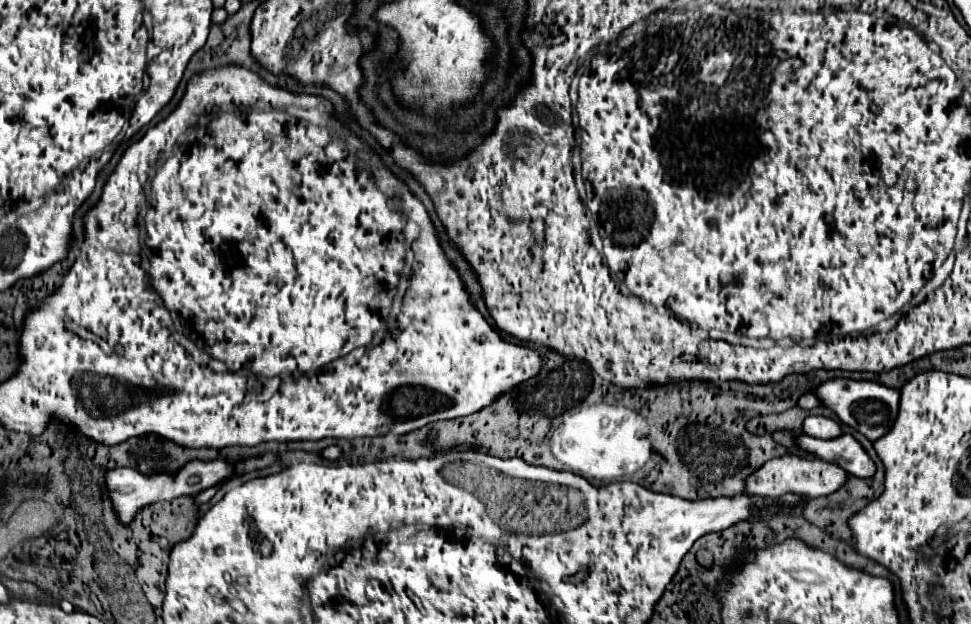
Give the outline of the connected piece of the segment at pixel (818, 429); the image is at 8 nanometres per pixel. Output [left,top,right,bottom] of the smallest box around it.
[803,415,841,439]

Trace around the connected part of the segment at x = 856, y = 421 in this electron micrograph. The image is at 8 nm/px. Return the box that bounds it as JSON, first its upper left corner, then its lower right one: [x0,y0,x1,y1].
[815,379,901,441]

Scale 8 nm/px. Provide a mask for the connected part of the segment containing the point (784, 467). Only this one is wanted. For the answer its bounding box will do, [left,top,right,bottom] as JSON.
[747,455,847,499]

